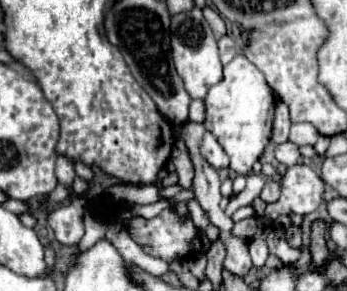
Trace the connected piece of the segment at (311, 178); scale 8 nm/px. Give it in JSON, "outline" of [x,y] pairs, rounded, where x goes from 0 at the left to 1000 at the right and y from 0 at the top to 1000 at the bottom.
{"outline":[[[844,567],[827,581],[810,622],[810,677],[798,698],[769,704],[764,746],[793,753],[804,739],[879,739],[914,718],[931,684],[931,622],[890,567]]]}

